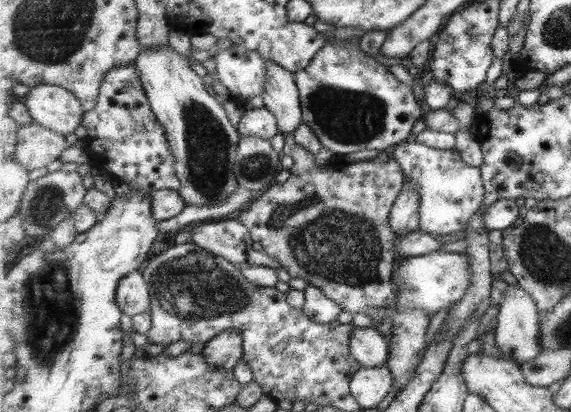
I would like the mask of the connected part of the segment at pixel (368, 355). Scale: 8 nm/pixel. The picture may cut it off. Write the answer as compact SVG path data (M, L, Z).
M376 326L356 327L352 335L351 355L364 368L379 368L391 359L391 342Z

